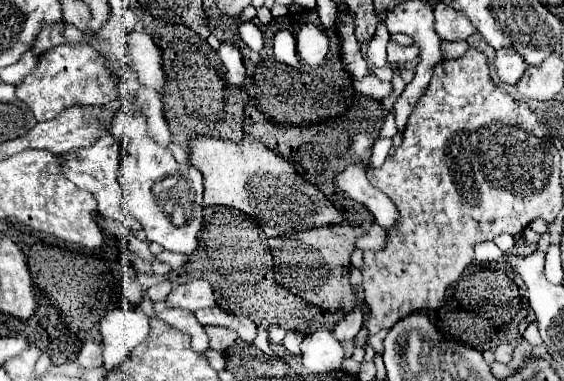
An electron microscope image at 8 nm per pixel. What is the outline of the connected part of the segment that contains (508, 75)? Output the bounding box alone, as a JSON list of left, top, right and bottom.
[496,47,526,85]

